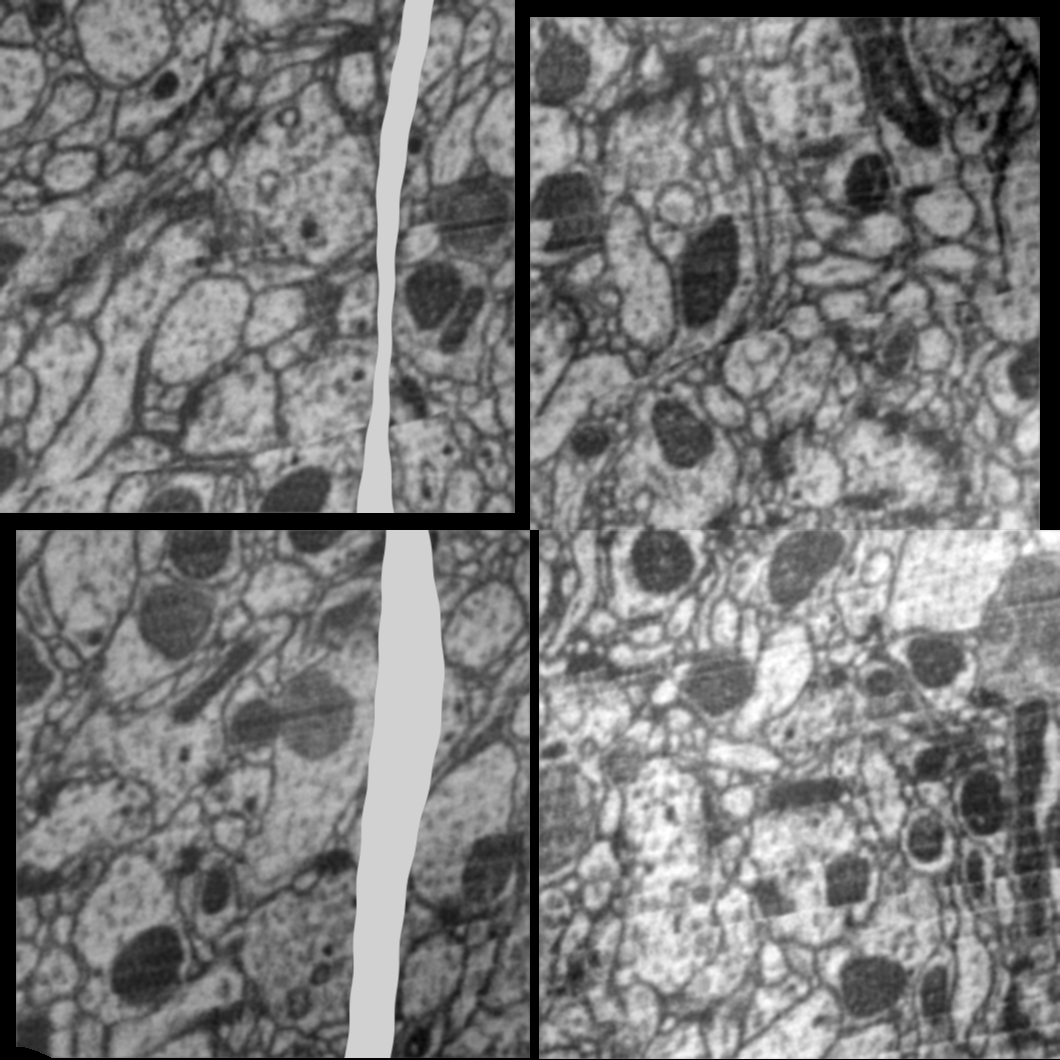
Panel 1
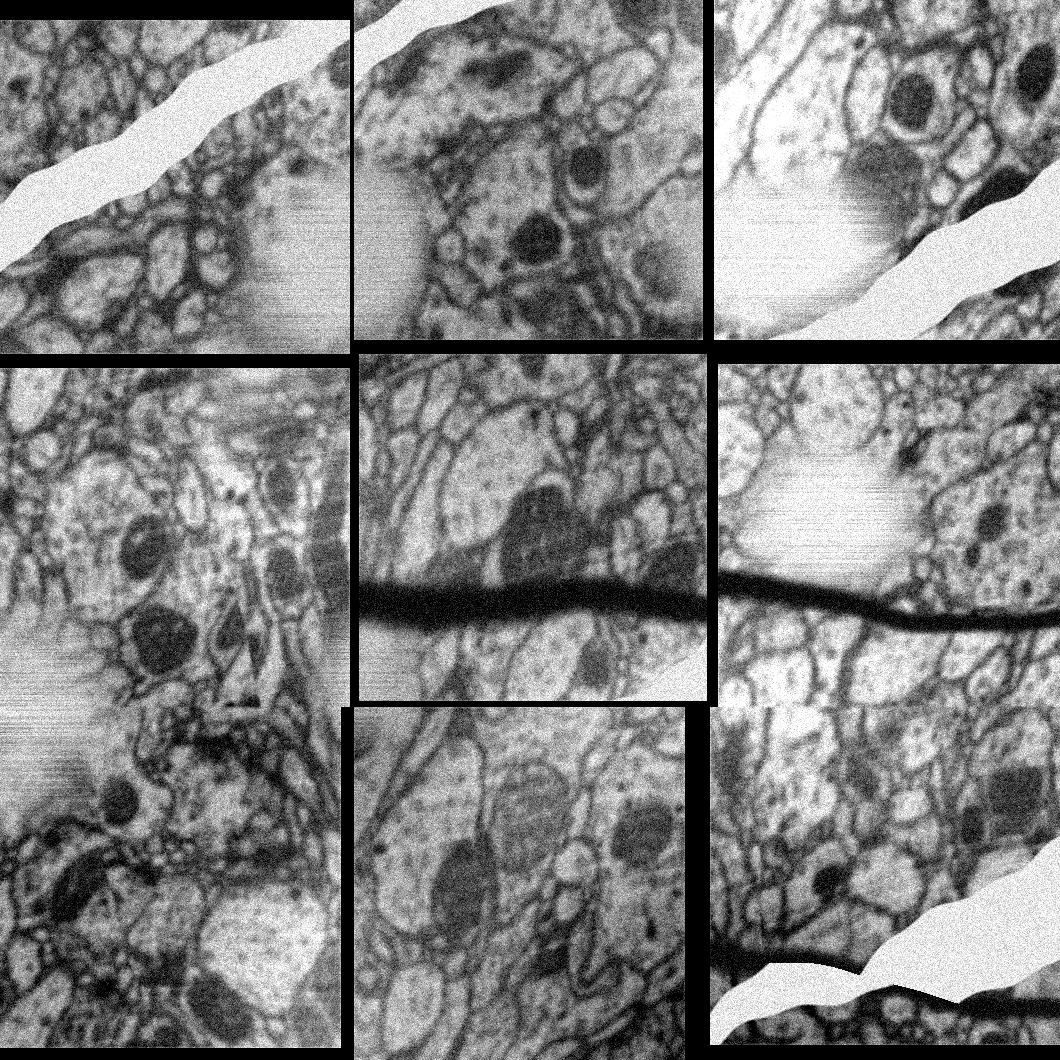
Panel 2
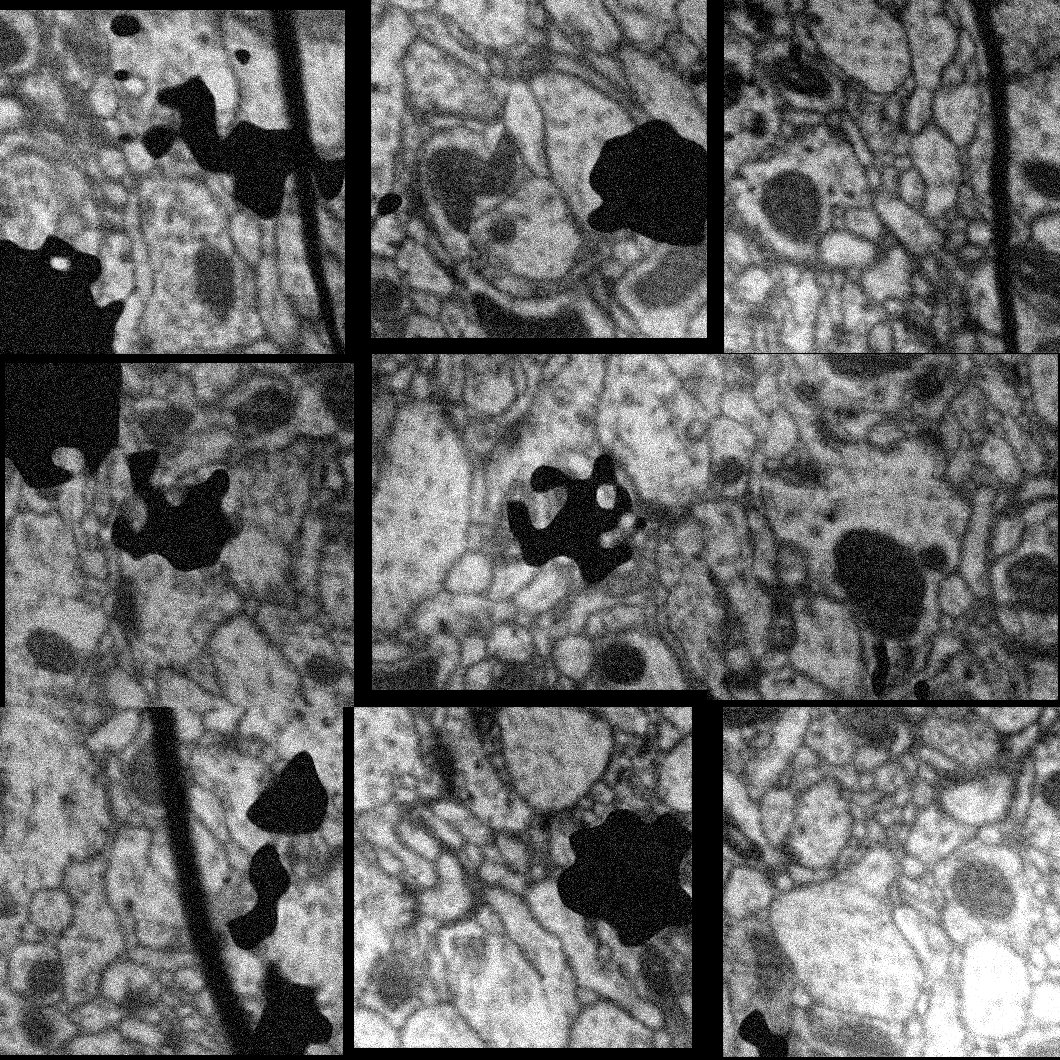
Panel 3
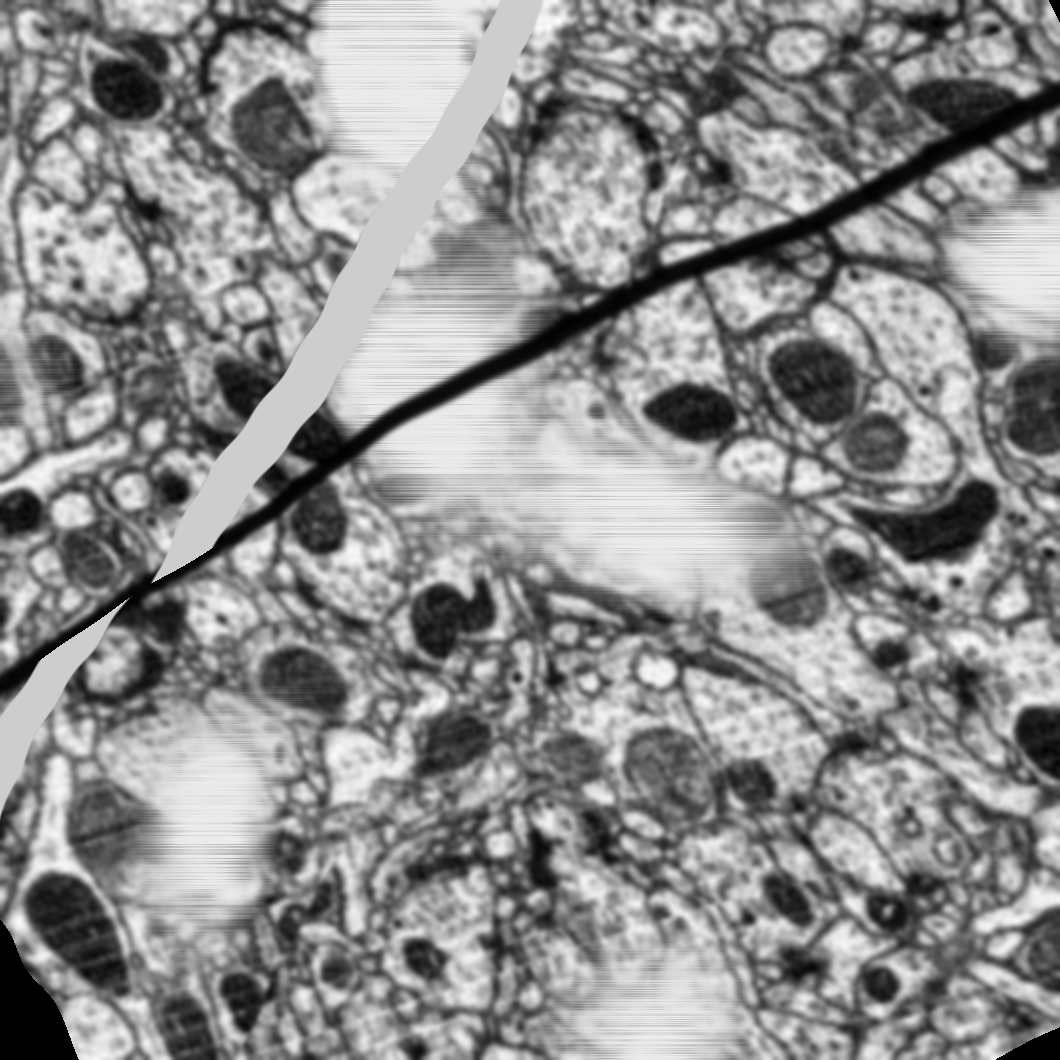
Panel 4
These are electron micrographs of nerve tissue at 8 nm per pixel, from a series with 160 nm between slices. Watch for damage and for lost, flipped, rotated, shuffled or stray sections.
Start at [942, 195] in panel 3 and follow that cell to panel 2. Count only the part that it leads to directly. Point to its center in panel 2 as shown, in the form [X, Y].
[167, 248]

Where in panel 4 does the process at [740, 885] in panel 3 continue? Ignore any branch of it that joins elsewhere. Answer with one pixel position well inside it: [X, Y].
[75, 736]

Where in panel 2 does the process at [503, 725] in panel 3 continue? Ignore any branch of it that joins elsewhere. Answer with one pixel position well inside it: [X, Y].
[835, 404]

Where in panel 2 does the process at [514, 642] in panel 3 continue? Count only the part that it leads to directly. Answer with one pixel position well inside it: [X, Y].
[894, 1007]

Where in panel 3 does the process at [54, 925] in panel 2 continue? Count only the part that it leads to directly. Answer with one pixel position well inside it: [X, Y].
[986, 895]

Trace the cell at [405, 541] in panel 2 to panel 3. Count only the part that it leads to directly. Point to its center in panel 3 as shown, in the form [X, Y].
[210, 867]

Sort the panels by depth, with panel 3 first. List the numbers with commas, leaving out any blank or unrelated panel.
3, 4, 1, 2

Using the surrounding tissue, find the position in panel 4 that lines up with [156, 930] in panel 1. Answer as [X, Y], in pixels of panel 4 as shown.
[1043, 720]

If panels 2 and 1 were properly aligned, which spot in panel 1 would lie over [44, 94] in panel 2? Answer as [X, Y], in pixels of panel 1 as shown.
[397, 474]

